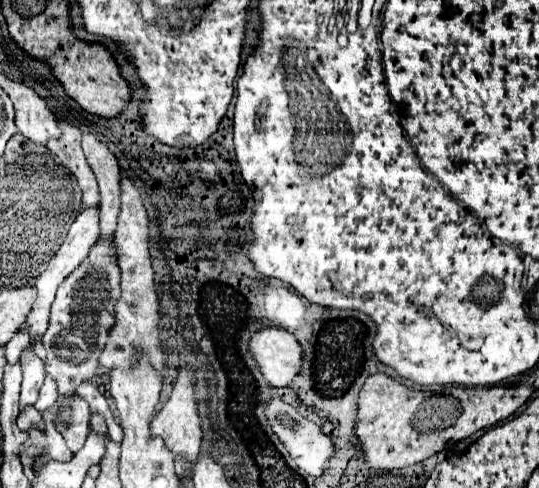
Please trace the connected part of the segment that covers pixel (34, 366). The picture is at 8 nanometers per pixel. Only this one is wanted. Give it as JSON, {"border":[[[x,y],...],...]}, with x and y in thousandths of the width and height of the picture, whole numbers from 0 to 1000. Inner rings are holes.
{"border":[[[48,713],[37,730],[45,779],[41,779],[41,803],[37,803],[37,840],[48,832],[63,832],[71,820],[74,791],[82,783],[82,746],[78,738],[63,725],[59,713]]]}

